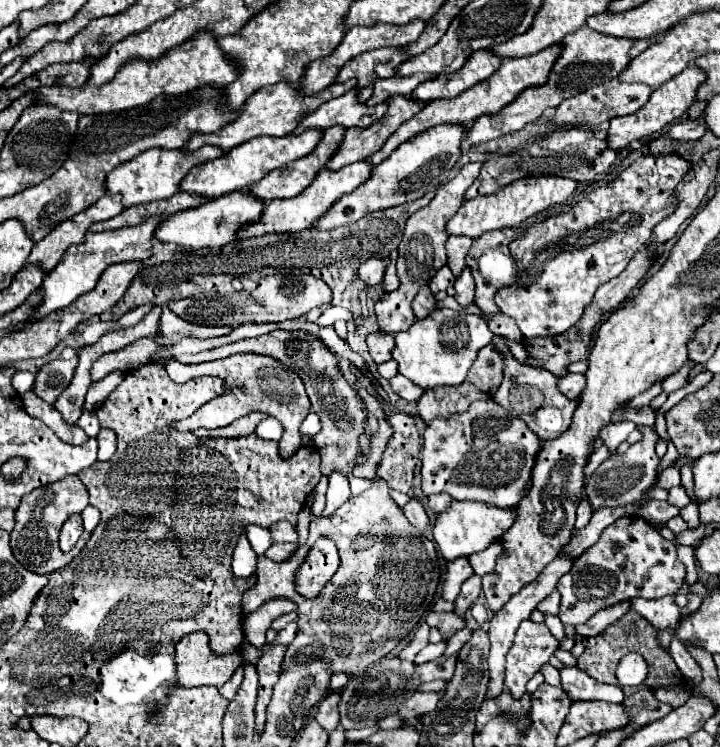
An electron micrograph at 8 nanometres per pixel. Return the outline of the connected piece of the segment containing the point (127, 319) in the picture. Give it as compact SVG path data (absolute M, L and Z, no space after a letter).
M147 304L147 306L139 306L135 310L129 310L127 314L123 314L123 318L121 318L121 322L119 322L117 328L123 328L123 326L127 328L127 326L137 324L137 320L141 320L141 316L145 316L145 312L149 312L149 308L153 308L153 304Z

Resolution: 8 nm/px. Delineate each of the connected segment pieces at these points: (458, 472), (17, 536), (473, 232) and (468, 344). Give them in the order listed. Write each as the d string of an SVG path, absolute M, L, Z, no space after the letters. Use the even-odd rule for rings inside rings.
M475 400L465 412L433 420L423 434L423 494L447 492L455 500L481 500L513 508L531 488L531 470L541 440L519 416L511 416L495 400Z
M65 476L65 480L59 480L55 484L47 484L29 492L21 500L19 508L15 510L15 528L11 532L11 550L17 562L21 562L27 570L35 574L51 574L55 570L61 570L65 564L69 564L77 557L91 537L91 533L84 531L74 548L68 553L59 550L57 540L65 520L69 520L69 516L73 514L79 514L89 504L87 498L89 498L87 488L79 480L79 476Z
M529 176L521 178L517 182L511 182L503 188L499 188L493 194L477 196L467 200L459 212L447 222L447 232L449 234L465 234L469 238L479 238L481 234L489 230L501 230L501 228L513 228L527 220L529 216L549 208L551 204L565 202L577 188L577 182L571 178L561 178L561 176Z
M435 308L427 318L415 320L409 330L395 336L393 360L397 360L399 372L421 388L457 386L465 380L477 352L491 340L493 332L481 316L459 314L451 308Z

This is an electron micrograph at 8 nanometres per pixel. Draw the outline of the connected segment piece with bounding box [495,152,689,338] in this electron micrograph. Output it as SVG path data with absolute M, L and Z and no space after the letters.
M679 152L637 158L615 180L589 192L569 212L529 226L511 242L515 282L497 292L499 310L511 314L525 338L569 330L593 300L595 290L619 276L637 250L649 244L655 224L677 208L675 186L687 170L689 160Z

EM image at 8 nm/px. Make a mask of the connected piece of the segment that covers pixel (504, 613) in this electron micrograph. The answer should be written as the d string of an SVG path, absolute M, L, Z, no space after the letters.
M557 556L553 562L549 562L549 564L543 568L543 572L541 572L531 584L527 584L521 592L517 592L515 596L511 596L511 600L501 608L501 612L497 612L497 614L493 616L493 620L489 622L487 634L489 634L489 640L491 640L491 650L489 650L489 656L487 656L487 662L489 662L489 684L487 684L487 696L485 696L485 698L495 698L495 696L499 696L499 694L503 692L505 656L507 656L511 644L513 644L513 638L515 638L515 632L517 632L519 624L521 624L523 620L529 620L529 616L531 616L531 612L537 608L537 604L539 604L541 600L545 600L545 598L555 590L559 578L571 570L573 562L575 562L575 560L569 558L569 556Z

